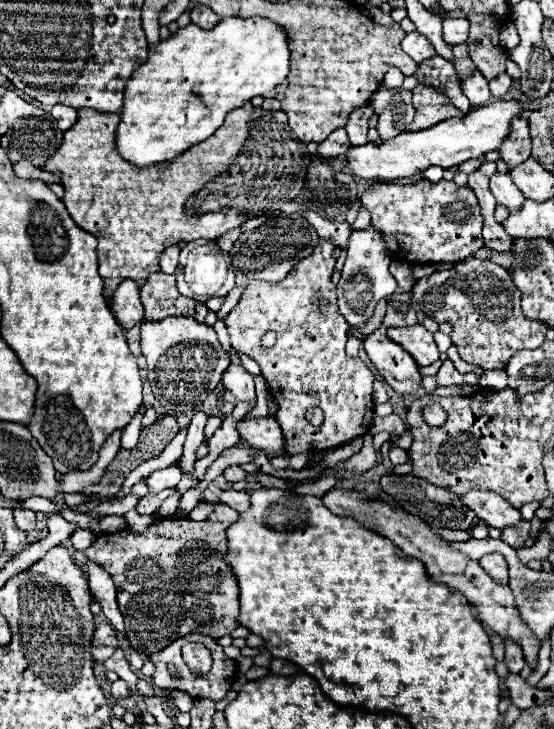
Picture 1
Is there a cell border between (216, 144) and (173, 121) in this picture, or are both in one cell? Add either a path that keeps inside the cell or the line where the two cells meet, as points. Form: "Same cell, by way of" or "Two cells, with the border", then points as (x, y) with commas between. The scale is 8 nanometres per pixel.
Two cells, with the border (167, 163), (172, 163), (172, 160), (175, 160), (180, 154), (189, 151), (192, 146), (210, 138), (222, 126), (226, 116), (232, 110), (235, 110)

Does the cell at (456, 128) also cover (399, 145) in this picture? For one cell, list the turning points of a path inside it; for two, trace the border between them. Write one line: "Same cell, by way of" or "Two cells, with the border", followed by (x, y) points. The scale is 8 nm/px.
Same cell, by way of (430, 142)

